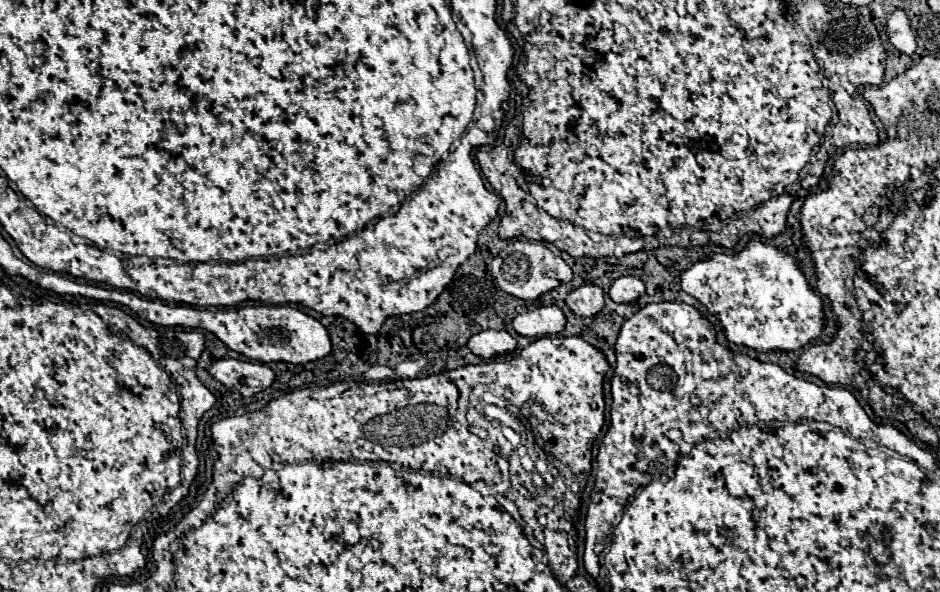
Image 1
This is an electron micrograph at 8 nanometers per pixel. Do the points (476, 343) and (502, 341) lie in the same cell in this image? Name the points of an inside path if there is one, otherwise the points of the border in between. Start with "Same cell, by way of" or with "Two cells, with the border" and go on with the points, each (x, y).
Same cell, by way of (489, 343)

